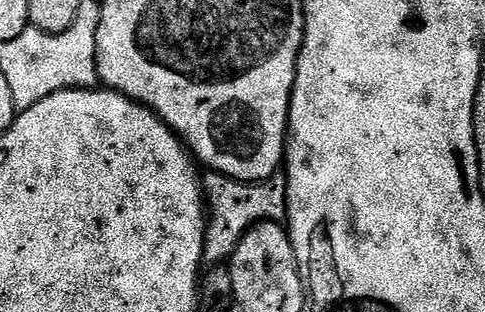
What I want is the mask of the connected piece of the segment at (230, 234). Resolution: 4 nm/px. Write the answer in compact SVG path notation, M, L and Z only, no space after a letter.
M210 172L207 177L207 180L205 177L201 181L204 203L210 215L206 221L202 259L207 265L218 266L234 255L236 246L249 228L253 228L255 224L285 221L286 178L285 175L275 174L268 180L243 182L221 176L218 172Z

